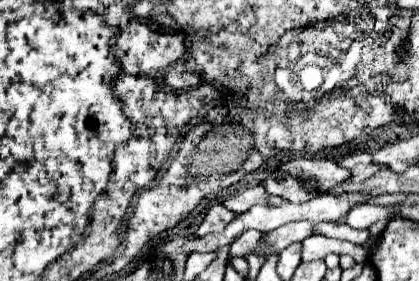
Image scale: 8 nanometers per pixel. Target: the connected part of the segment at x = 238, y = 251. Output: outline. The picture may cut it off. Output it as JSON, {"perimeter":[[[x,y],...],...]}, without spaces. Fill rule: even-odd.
{"perimeter":[[[247,230],[229,246],[229,254],[231,256],[247,256],[247,254],[251,254],[255,250],[259,240],[261,240],[259,230]]]}

